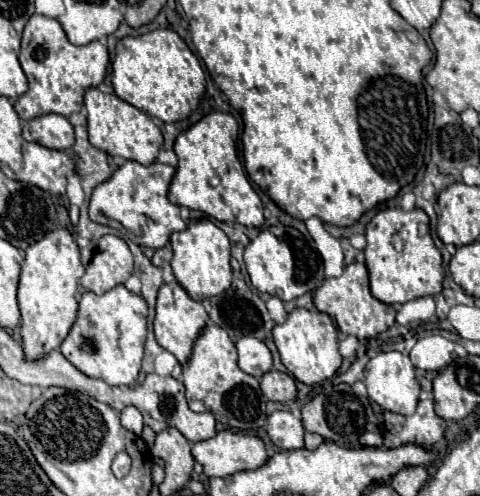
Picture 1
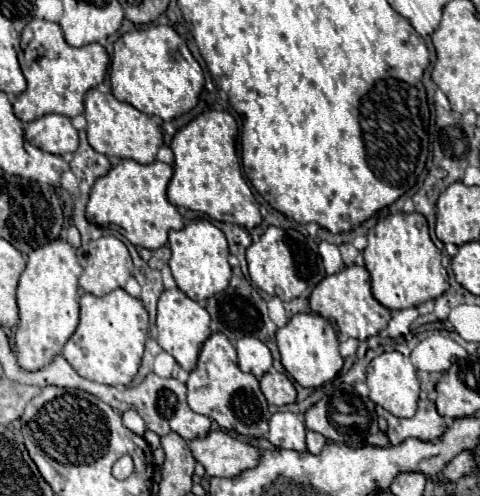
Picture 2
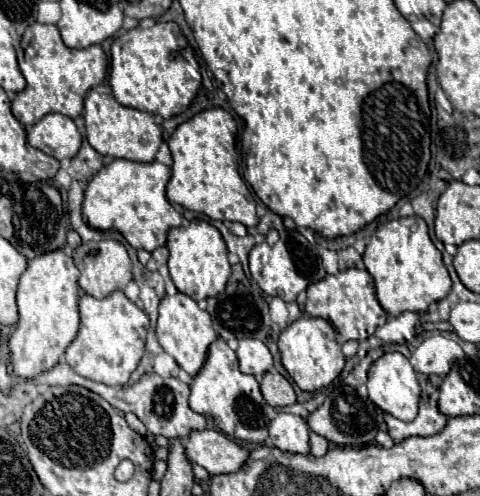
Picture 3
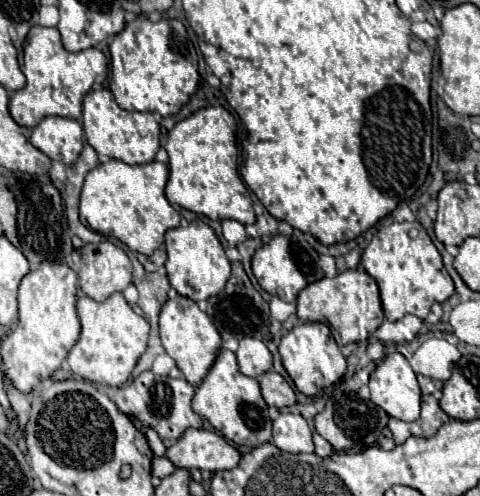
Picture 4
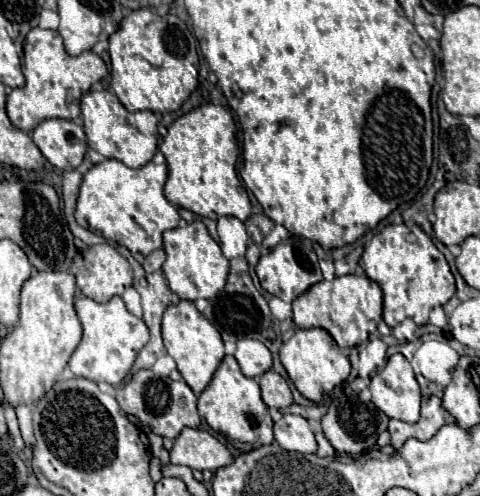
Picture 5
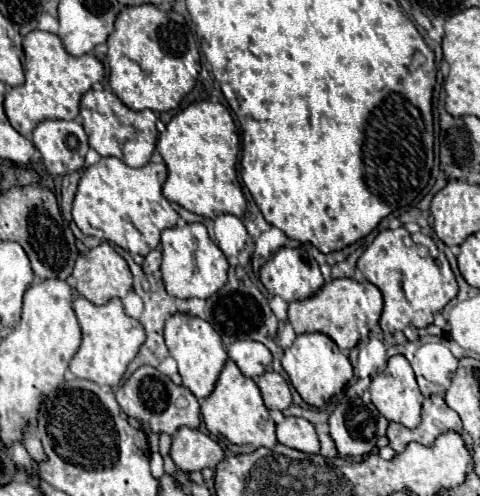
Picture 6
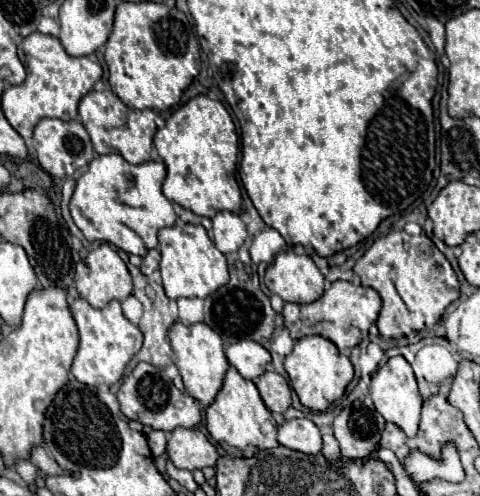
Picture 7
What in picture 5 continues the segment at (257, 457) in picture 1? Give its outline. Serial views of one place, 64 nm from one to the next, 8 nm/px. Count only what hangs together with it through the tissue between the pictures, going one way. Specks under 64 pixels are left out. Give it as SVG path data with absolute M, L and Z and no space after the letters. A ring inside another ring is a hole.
M184 428L170 450L172 464L188 466L192 470L216 472L218 468L232 464L232 460L232 452L216 436L198 428Z

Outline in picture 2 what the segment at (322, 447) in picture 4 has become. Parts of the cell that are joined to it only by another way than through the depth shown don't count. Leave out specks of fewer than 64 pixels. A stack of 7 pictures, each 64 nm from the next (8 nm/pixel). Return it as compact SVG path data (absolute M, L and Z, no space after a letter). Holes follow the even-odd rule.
M306 432L306 448L312 454L318 454L322 450L322 446L326 444L326 438L318 432Z

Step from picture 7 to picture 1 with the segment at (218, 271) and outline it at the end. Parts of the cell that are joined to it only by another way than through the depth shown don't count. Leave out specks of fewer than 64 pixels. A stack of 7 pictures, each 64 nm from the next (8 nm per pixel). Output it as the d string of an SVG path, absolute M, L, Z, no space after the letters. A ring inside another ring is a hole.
M190 220L188 228L174 232L170 238L174 258L172 270L176 280L184 286L190 298L202 302L206 296L218 296L230 288L232 268L230 268L230 240L228 236L210 220Z

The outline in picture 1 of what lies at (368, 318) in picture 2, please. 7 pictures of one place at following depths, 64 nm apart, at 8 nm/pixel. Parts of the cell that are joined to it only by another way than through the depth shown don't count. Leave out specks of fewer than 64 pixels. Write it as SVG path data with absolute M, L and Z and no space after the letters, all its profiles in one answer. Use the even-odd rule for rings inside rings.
M352 262L344 268L340 278L328 278L324 284L314 292L314 306L320 312L330 314L340 330L340 336L356 336L360 340L367 340L386 332L396 322L396 308L392 304L384 304L370 294L368 286L368 270L366 264Z

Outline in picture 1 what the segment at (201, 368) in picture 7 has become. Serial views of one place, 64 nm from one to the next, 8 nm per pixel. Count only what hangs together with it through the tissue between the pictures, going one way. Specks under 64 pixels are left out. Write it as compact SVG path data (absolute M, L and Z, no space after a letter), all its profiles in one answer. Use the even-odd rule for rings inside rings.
M174 280L170 284L162 284L158 290L158 302L156 302L156 318L154 318L154 334L158 344L172 352L176 356L176 360L180 364L186 364L190 352L192 352L192 344L196 340L196 336L202 332L202 328L208 322L208 314L204 310L204 306L196 300L192 300L188 296L188 292Z

